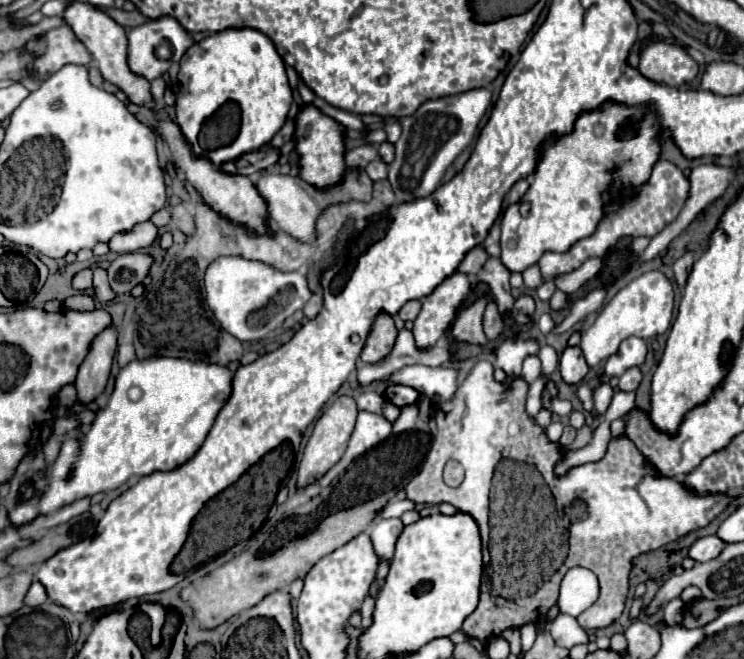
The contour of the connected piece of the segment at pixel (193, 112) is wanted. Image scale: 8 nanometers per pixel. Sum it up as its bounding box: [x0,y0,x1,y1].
[177,28,293,166]

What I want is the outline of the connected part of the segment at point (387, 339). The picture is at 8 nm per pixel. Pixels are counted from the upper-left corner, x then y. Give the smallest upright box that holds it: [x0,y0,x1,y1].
[361,312,397,362]

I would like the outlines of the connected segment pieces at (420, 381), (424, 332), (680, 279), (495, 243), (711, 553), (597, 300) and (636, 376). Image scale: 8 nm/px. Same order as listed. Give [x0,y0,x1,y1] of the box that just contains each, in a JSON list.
[[385,366,457,400],[413,272,469,350],[673,252,693,288],[483,222,499,258],[689,536,727,562],[553,288,607,334],[619,368,641,392]]

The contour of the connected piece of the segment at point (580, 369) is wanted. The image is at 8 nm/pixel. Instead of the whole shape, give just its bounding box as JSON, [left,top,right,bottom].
[559,346,589,384]

